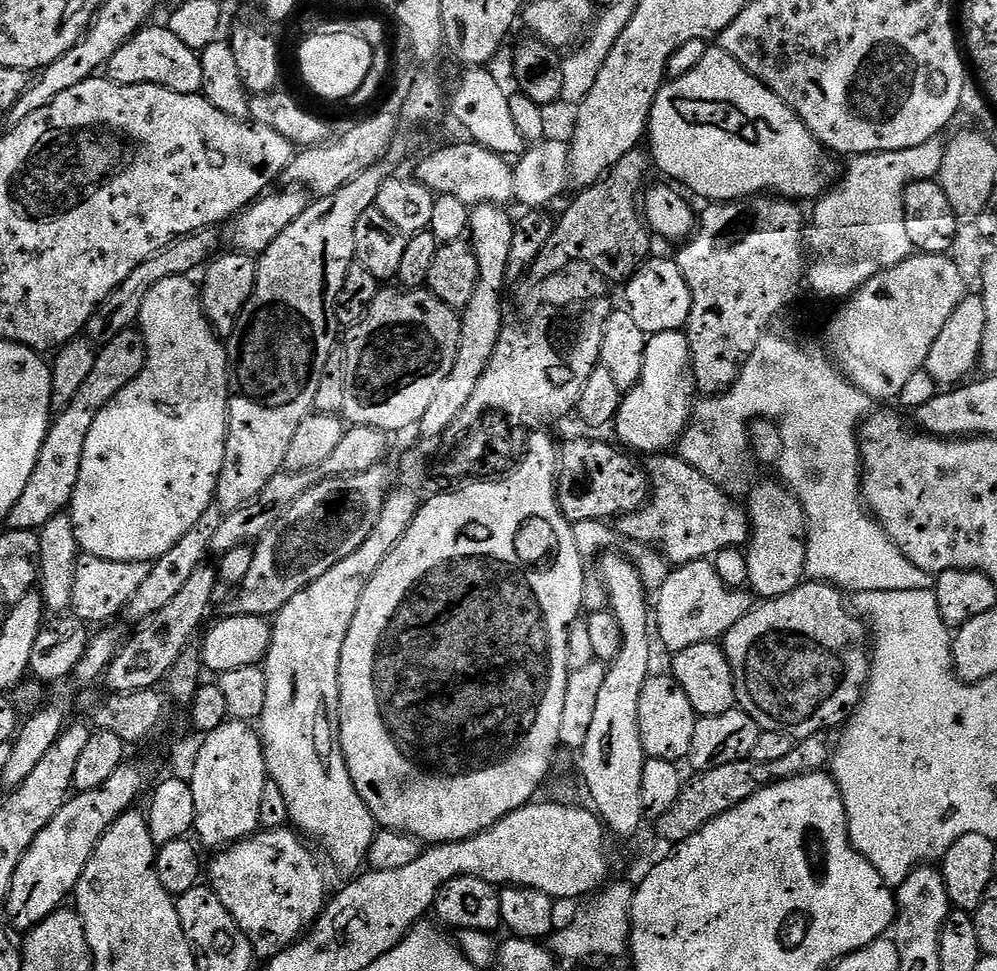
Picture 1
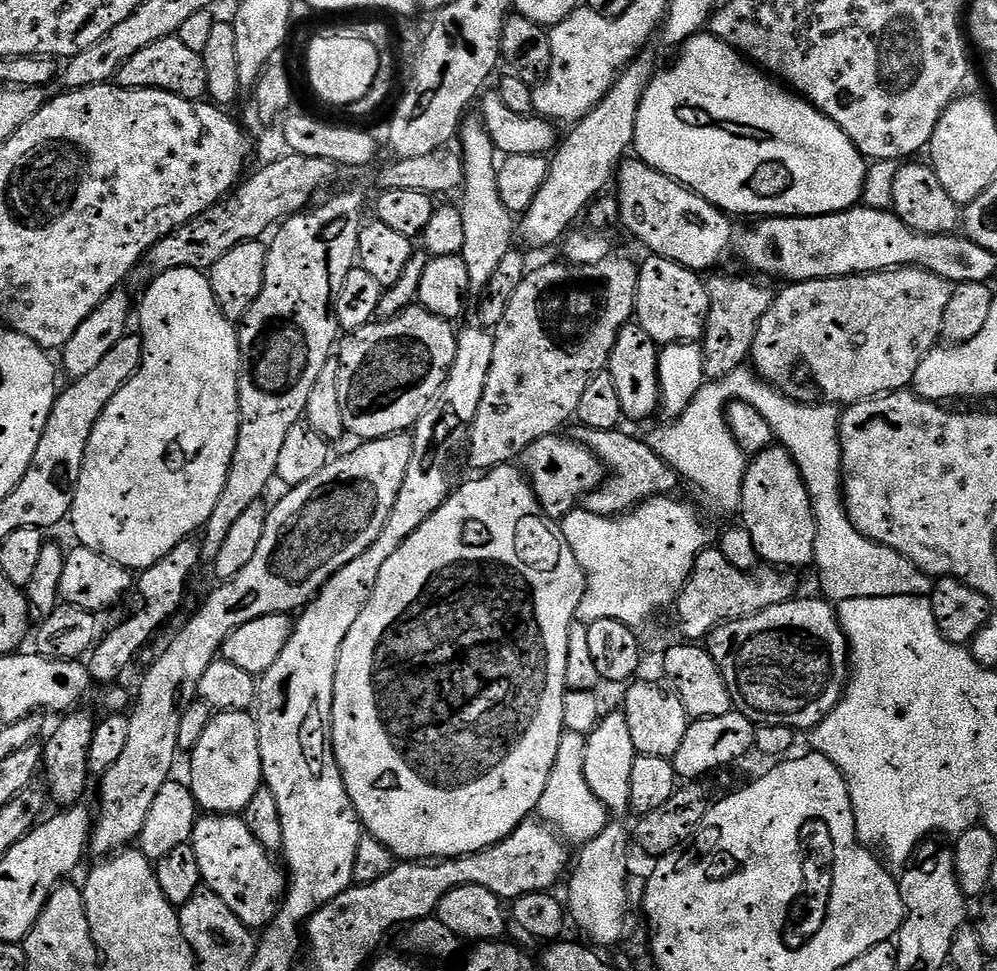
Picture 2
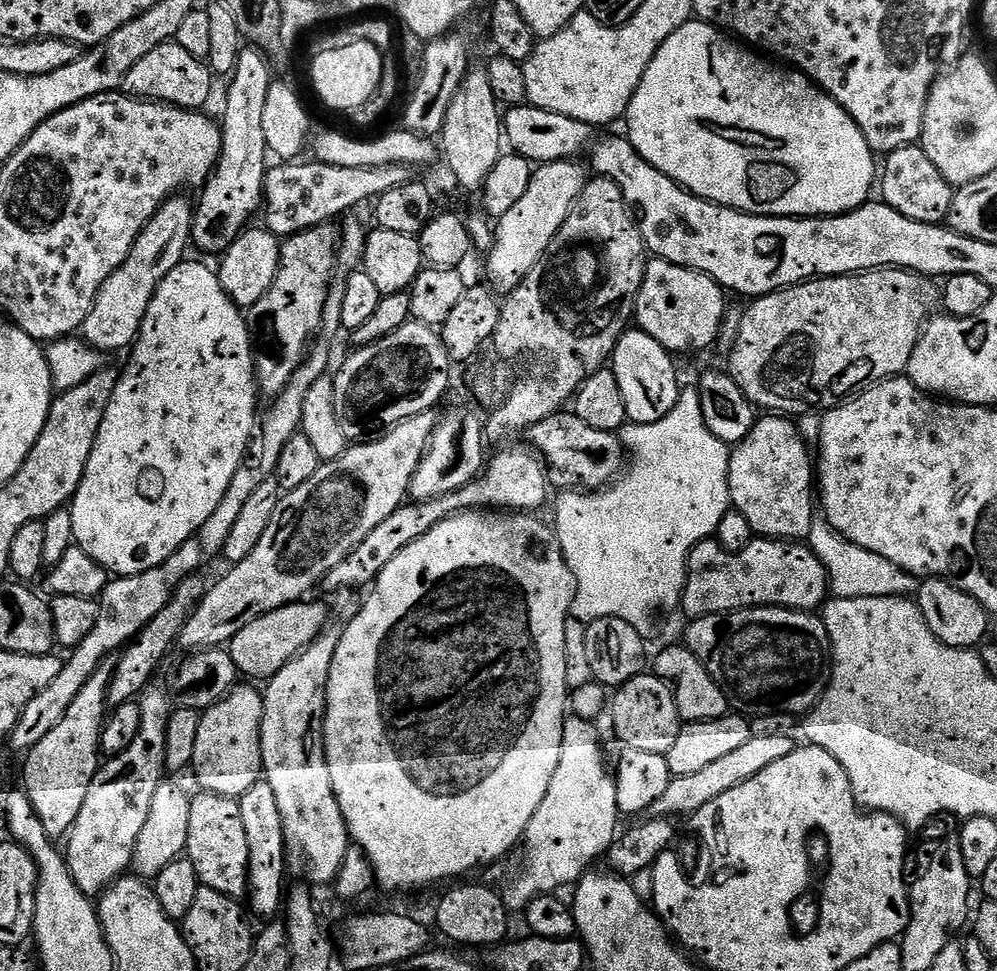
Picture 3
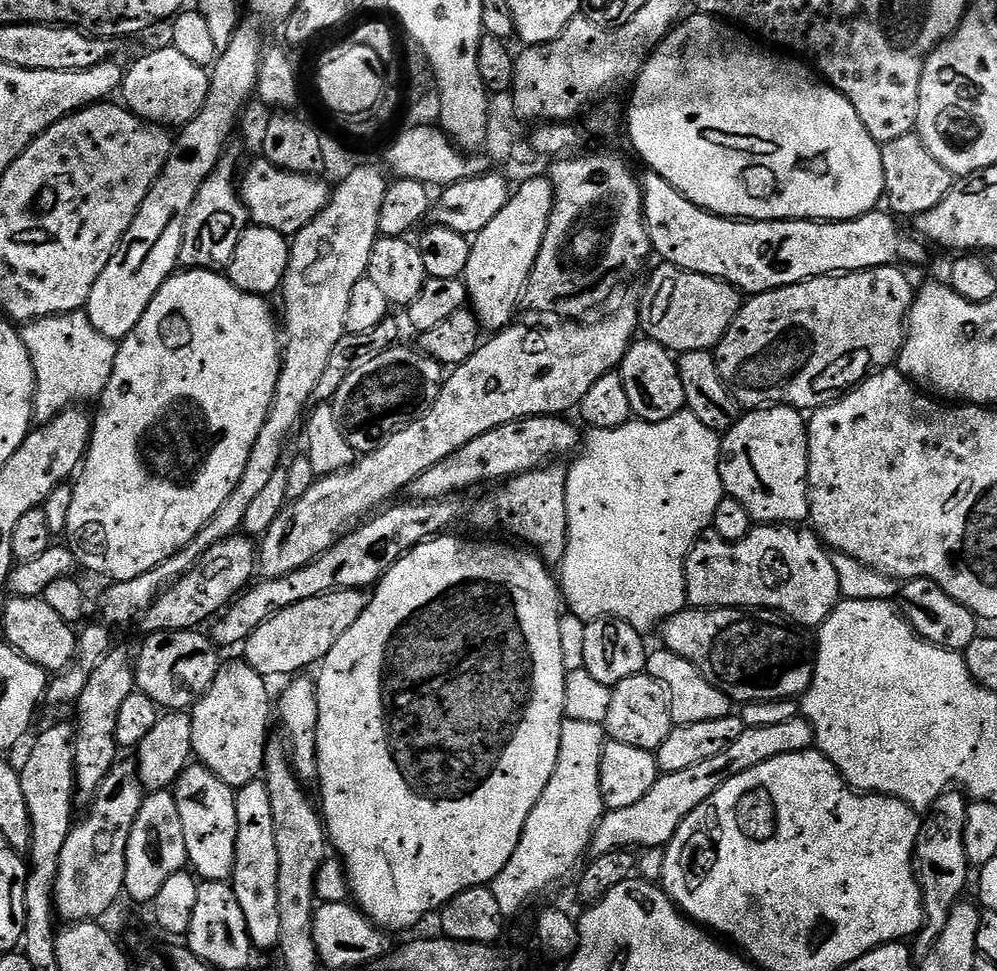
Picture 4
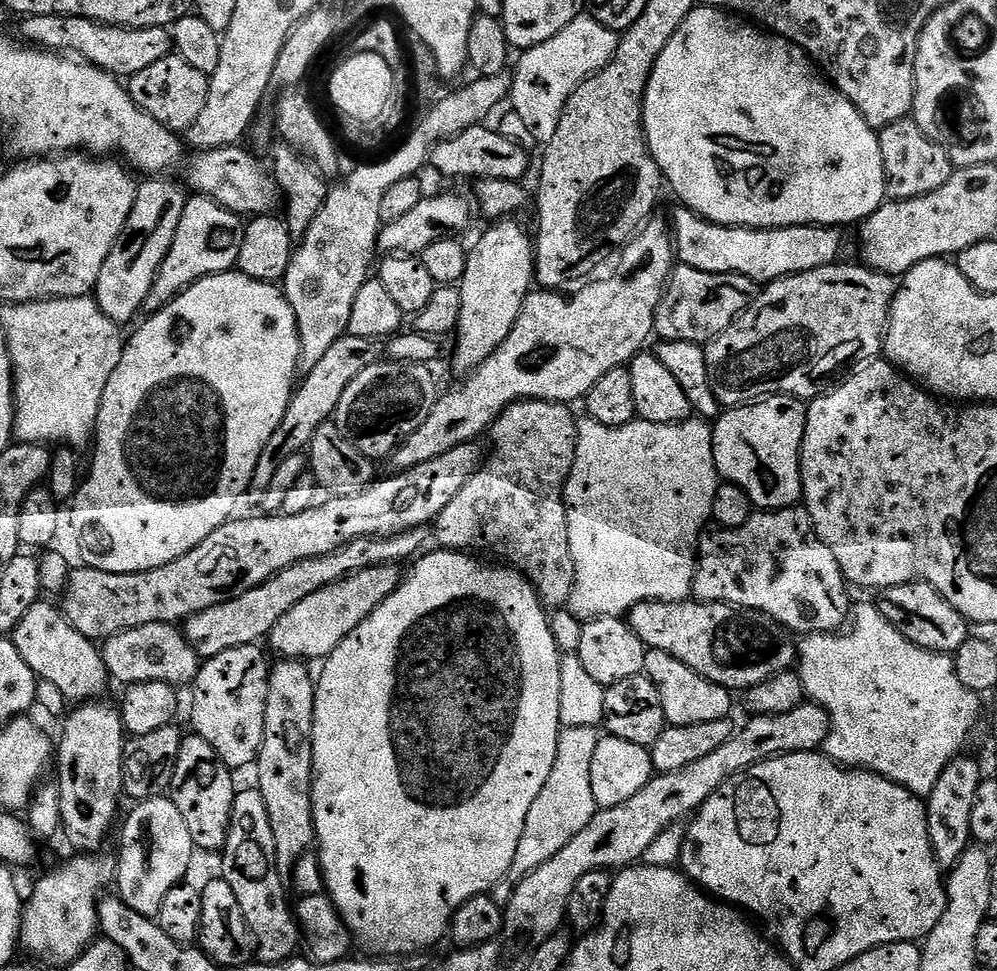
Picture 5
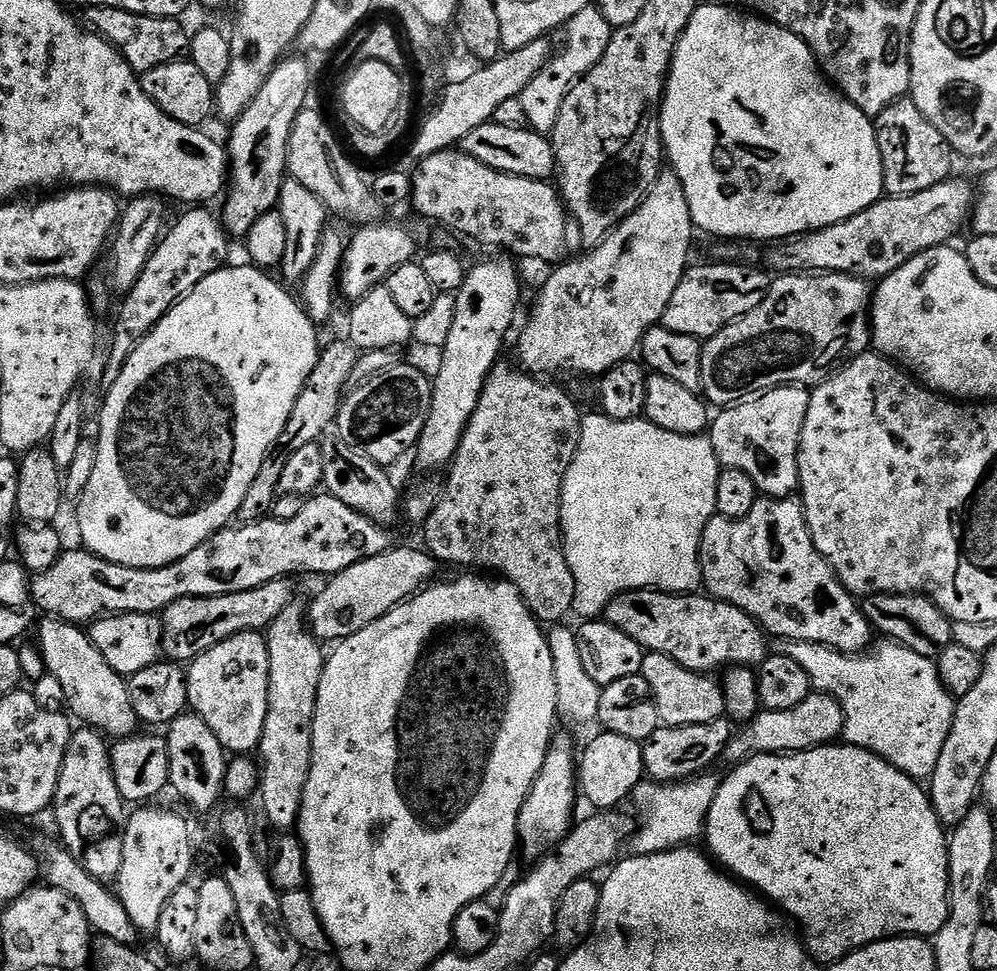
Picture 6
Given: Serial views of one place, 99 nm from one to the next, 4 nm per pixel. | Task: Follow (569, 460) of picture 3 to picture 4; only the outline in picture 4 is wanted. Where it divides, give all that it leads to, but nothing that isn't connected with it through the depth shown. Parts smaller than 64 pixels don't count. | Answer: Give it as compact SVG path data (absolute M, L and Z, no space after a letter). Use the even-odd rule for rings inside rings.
M563 415L528 416L525 420L506 422L502 426L494 426L494 430L486 430L486 434L478 434L478 438L466 442L466 446L462 446L442 462L418 474L418 478L414 478L406 492L407 495L412 495L409 497L413 501L440 500L443 496L455 496L486 480L500 482L505 478L520 476L523 472L545 467L557 458L564 458L560 456L566 455L567 452L575 453L581 444L582 432Z

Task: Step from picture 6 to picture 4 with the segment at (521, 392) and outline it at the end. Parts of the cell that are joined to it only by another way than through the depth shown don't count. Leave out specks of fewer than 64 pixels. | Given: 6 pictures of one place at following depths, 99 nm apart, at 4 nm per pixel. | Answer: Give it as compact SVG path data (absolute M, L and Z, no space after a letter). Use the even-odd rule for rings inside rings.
M553 462L531 472L523 472L501 483L489 496L471 505L466 520L480 532L505 532L513 541L527 546L544 559L549 566L559 566L564 561L568 541L566 518L566 478L568 468Z

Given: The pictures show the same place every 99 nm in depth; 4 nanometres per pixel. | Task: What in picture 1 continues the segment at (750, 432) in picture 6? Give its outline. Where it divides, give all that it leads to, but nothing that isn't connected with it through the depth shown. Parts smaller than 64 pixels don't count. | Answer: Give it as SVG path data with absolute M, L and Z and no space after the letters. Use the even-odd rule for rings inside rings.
M773 480L757 483L746 500L750 525L750 547L746 552L750 570L747 587L753 593L761 592L764 600L776 600L782 594L790 594L790 590L806 580L808 523L796 495L783 483Z

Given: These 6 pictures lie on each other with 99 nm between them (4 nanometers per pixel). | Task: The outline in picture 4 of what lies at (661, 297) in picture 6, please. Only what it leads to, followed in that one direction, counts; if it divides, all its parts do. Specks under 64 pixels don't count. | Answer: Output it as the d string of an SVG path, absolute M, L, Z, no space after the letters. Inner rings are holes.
M635 307L620 308L605 320L596 320L593 324L556 322L560 324L544 328L541 332L520 323L513 323L489 335L492 337L489 340L487 337L469 360L455 365L441 384L438 398L423 416L417 416L404 425L379 448L363 453L351 468L317 478L314 486L310 486L302 498L285 504L258 544L258 564L263 575L271 578L302 570L302 566L326 554L326 550L333 548L341 536L361 523L369 513L387 505L395 492L403 493L414 478L418 478L418 474L430 470L430 466L442 462L466 446L466 442L478 438L478 434L486 434L486 430L494 430L494 426L502 426L506 422L525 420L528 416L559 416L568 414L571 408L573 411L582 398L586 398L586 390L590 390L590 386L594 386L602 374L619 369L628 348L638 336L638 312Z

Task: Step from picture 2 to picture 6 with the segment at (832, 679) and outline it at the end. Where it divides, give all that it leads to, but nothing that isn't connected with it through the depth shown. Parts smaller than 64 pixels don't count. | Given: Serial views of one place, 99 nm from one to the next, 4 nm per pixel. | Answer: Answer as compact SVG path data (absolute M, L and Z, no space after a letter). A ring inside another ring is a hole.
M623 592L608 603L603 619L622 634L630 634L648 652L666 654L695 672L712 674L715 668L758 666L770 654L769 637L753 616L707 594Z

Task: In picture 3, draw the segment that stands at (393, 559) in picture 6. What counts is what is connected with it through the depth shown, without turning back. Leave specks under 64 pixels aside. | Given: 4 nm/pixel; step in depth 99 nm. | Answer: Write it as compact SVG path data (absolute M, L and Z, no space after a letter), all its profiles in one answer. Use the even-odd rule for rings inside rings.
M305 598L295 604L287 604L278 610L270 610L254 622L242 626L238 634L227 645L226 651L234 662L241 677L253 676L261 682L267 681L282 666L286 666L299 652L305 652L320 637L320 633L329 627L328 608L313 598Z

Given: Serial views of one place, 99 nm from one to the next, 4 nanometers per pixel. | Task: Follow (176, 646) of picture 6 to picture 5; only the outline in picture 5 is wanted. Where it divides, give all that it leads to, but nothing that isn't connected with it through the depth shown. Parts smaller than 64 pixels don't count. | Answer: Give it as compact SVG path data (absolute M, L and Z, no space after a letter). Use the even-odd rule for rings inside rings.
M415 528L402 534L394 534L390 538L358 538L342 546L334 554L294 562L294 566L274 574L266 582L254 586L254 590L246 590L246 594L230 602L210 606L210 610L202 610L202 614L194 614L183 621L182 631L186 642L190 642L196 655L201 658L217 656L222 654L222 650L234 650L234 646L260 644L271 634L274 626L278 626L278 618L282 618L282 614L287 614L289 610L294 610L294 606L298 606L302 598L310 598L310 594L322 590L322 586L330 586L330 582L338 582L358 570L370 570L370 566L403 565L403 560L411 561L427 540L430 540L429 529Z

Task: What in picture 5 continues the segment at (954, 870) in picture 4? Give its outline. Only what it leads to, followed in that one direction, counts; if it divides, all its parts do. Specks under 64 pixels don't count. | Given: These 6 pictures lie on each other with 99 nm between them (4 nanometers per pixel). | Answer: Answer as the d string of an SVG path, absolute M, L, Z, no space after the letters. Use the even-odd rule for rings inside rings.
M961 754L946 766L946 770L942 770L938 782L934 782L934 790L926 798L926 826L930 834L930 846L941 869L951 870L958 858L973 843L970 834L970 813L981 779L979 762L971 760L968 754Z

